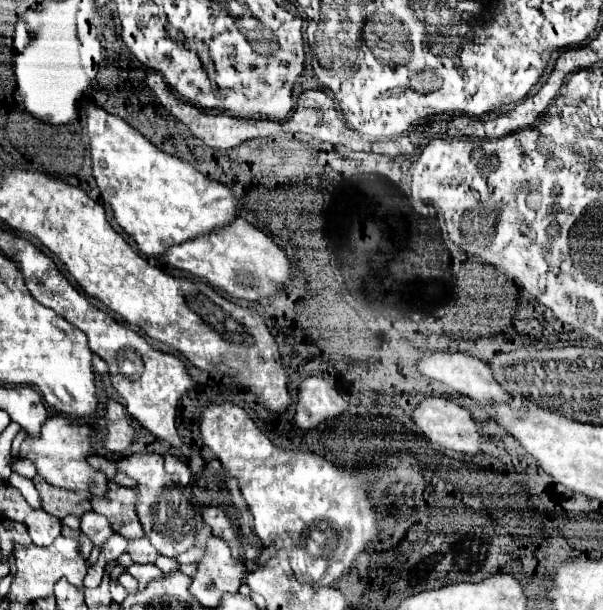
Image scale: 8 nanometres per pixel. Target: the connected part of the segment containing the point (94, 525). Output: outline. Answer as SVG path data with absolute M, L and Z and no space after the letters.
M86 512L80 518L80 530L92 540L94 546L102 546L114 534L114 530L110 530L110 524L106 522L106 518L102 518L96 512Z

